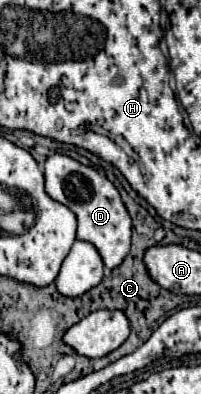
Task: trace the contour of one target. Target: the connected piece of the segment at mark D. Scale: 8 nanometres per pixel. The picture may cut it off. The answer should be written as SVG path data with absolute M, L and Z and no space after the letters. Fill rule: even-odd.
M53 154L45 162L45 190L47 194L75 212L79 228L77 238L89 240L103 256L105 268L113 270L127 256L131 246L131 216L119 196L119 190L103 174L91 166L83 166L65 154Z

